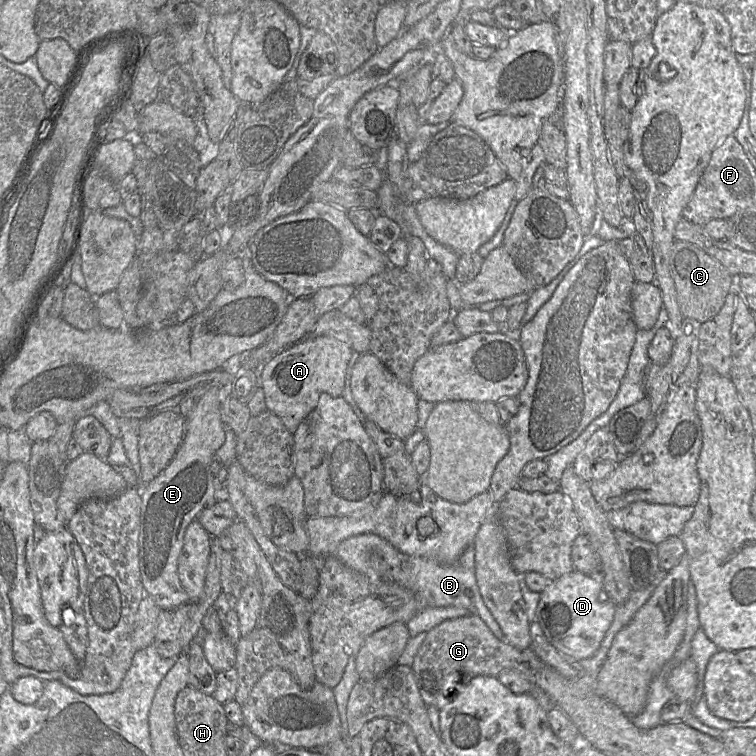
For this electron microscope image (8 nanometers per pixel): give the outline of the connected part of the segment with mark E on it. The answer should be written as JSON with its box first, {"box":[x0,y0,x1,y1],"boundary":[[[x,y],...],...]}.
{"box":[138,387,225,610],"boundary":[[[213,387],[196,401],[196,406],[186,420],[186,430],[174,458],[168,466],[151,482],[138,486],[141,504],[139,532],[139,569],[145,596],[151,596],[161,610],[174,610],[190,599],[181,585],[178,575],[178,557],[183,547],[187,527],[206,508],[216,503],[216,488],[210,466],[215,453],[225,442],[225,424],[221,416],[222,391]]]}

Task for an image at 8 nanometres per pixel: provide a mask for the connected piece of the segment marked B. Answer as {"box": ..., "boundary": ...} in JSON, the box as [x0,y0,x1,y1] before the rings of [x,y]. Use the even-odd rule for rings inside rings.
{"box":[333,533,503,640],"boundary":[[[364,533],[343,540],[333,556],[346,566],[366,575],[371,580],[394,582],[415,594],[419,610],[427,607],[458,607],[478,615],[492,633],[503,640],[503,632],[481,597],[475,574],[475,550],[470,545],[454,565],[443,565],[430,558],[402,553],[382,537]]]}

